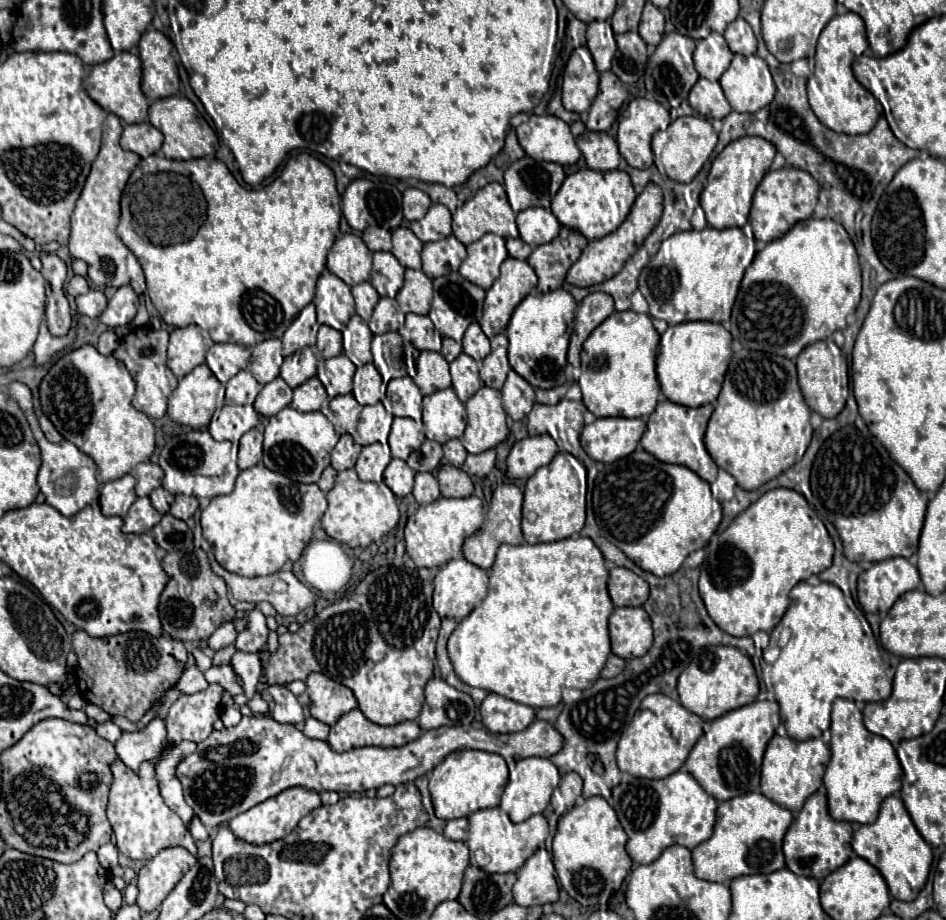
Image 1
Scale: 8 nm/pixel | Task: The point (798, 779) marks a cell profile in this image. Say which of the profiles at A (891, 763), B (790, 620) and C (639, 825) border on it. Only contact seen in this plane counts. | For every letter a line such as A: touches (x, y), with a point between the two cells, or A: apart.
A: touches (826, 766)
B: touches (800, 740)
C: apart

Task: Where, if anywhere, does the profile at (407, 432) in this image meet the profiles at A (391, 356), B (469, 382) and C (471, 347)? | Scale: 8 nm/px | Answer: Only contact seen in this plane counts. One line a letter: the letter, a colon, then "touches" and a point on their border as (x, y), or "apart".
A: apart
B: apart
C: apart

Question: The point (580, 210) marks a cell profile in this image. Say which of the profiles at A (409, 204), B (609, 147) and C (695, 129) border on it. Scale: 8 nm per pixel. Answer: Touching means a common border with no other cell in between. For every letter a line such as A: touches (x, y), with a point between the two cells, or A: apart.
A: apart
B: touches (601, 170)
C: apart

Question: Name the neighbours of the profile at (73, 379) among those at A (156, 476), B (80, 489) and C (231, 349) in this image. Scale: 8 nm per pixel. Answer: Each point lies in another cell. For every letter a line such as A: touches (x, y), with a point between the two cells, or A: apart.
A: touches (138, 464)
B: touches (88, 456)
C: apart

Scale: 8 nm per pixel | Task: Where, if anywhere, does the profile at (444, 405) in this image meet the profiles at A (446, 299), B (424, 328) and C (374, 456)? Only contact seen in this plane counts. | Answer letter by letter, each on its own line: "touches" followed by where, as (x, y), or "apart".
A: apart
B: apart
C: apart

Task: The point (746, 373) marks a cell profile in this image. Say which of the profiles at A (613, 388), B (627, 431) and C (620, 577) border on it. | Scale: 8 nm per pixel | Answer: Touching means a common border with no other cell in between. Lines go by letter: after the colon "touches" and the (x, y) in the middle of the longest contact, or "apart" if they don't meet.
A: apart
B: apart
C: apart

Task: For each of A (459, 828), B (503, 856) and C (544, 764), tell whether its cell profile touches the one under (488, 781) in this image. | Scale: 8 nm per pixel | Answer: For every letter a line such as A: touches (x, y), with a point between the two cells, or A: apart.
A: touches (457, 818)
B: touches (482, 808)
C: touches (503, 789)

